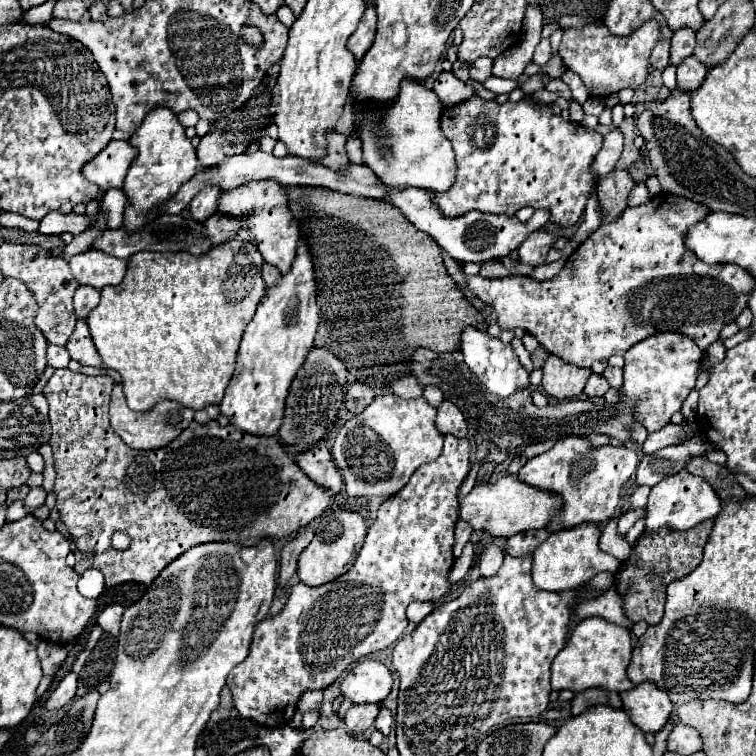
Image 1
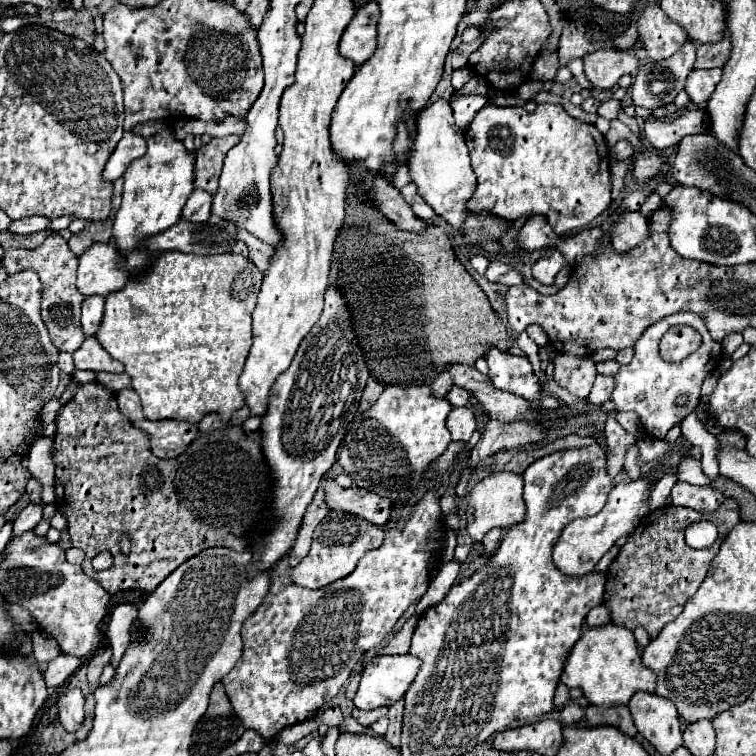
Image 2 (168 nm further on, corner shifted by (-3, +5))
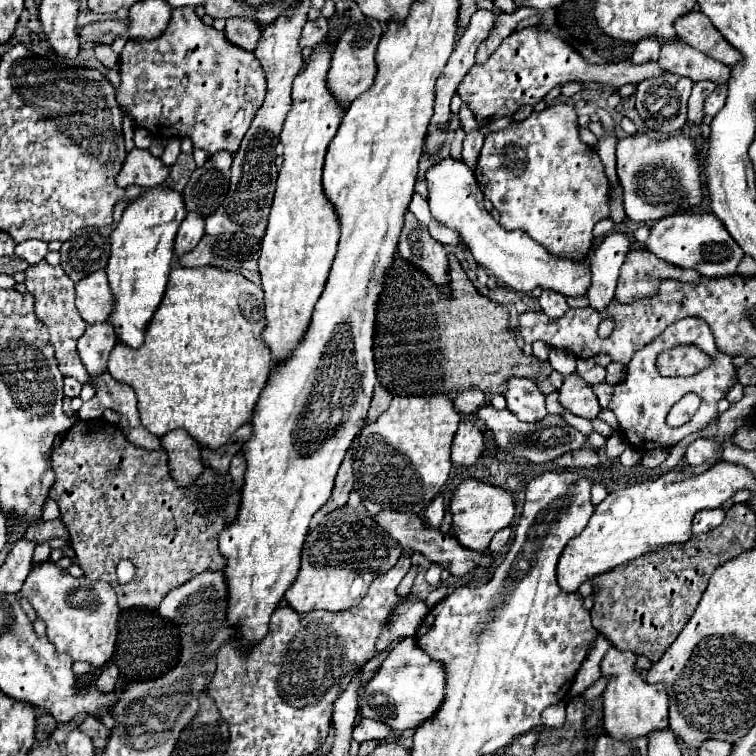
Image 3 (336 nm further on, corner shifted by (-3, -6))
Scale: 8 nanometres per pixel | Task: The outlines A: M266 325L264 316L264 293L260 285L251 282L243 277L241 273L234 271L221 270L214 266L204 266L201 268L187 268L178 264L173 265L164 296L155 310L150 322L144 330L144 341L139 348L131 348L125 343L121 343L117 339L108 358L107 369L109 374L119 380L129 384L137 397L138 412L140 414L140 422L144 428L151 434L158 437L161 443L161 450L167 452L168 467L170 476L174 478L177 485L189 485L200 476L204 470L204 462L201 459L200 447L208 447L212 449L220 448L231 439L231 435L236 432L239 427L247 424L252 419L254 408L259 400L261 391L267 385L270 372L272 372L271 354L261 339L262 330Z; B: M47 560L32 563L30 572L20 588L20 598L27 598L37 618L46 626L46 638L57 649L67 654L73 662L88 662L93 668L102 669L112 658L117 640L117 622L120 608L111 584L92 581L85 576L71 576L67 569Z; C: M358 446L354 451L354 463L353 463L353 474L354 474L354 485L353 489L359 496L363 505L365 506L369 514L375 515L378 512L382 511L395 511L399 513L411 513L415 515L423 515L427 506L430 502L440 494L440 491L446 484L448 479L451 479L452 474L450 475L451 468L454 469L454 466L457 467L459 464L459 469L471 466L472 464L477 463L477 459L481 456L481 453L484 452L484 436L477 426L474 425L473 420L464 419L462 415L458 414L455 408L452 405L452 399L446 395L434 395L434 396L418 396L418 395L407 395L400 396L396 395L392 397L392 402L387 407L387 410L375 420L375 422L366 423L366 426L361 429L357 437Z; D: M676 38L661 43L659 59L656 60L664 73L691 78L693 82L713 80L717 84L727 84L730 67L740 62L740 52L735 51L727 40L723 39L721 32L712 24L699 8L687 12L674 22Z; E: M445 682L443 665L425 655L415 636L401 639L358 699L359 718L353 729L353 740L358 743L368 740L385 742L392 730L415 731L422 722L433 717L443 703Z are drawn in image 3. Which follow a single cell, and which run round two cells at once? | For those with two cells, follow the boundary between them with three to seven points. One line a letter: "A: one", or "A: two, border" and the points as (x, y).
A: two, border (158, 437), (171, 429), (181, 427), (200, 446)
B: one
C: two, border (464, 419), (454, 432), (449, 449), (449, 457), (453, 466)
D: two, border (676, 37), (680, 37), (690, 45), (729, 67)
E: two, border (359, 717), (379, 719), (392, 729)

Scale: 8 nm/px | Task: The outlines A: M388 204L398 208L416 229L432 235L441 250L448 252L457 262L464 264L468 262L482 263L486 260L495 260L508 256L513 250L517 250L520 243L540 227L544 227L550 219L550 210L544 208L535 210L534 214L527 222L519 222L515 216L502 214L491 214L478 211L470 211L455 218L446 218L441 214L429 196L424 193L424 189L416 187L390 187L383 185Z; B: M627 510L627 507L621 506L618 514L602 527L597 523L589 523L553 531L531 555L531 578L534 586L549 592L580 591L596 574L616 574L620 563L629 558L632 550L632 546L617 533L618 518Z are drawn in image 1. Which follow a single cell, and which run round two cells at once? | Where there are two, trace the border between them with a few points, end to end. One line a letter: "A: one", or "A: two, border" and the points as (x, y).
A: one
B: two, border (601, 527), (597, 545), (620, 562)

